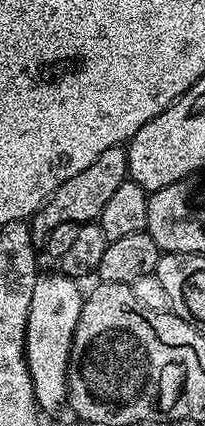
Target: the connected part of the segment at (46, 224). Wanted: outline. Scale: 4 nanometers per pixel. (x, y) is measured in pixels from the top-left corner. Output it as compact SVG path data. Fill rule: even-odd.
M110 147L105 149L105 153L101 153L101 157L97 157L97 161L93 165L89 165L89 169L81 169L81 173L77 173L77 177L69 177L69 181L65 181L51 194L50 199L31 216L29 226L31 228L31 238L36 244L46 244L49 233L53 229L57 229L57 225L62 223L85 223L96 222L101 213L101 209L105 209L109 197L113 197L113 193L122 183L128 182L127 173L127 152L123 147Z

